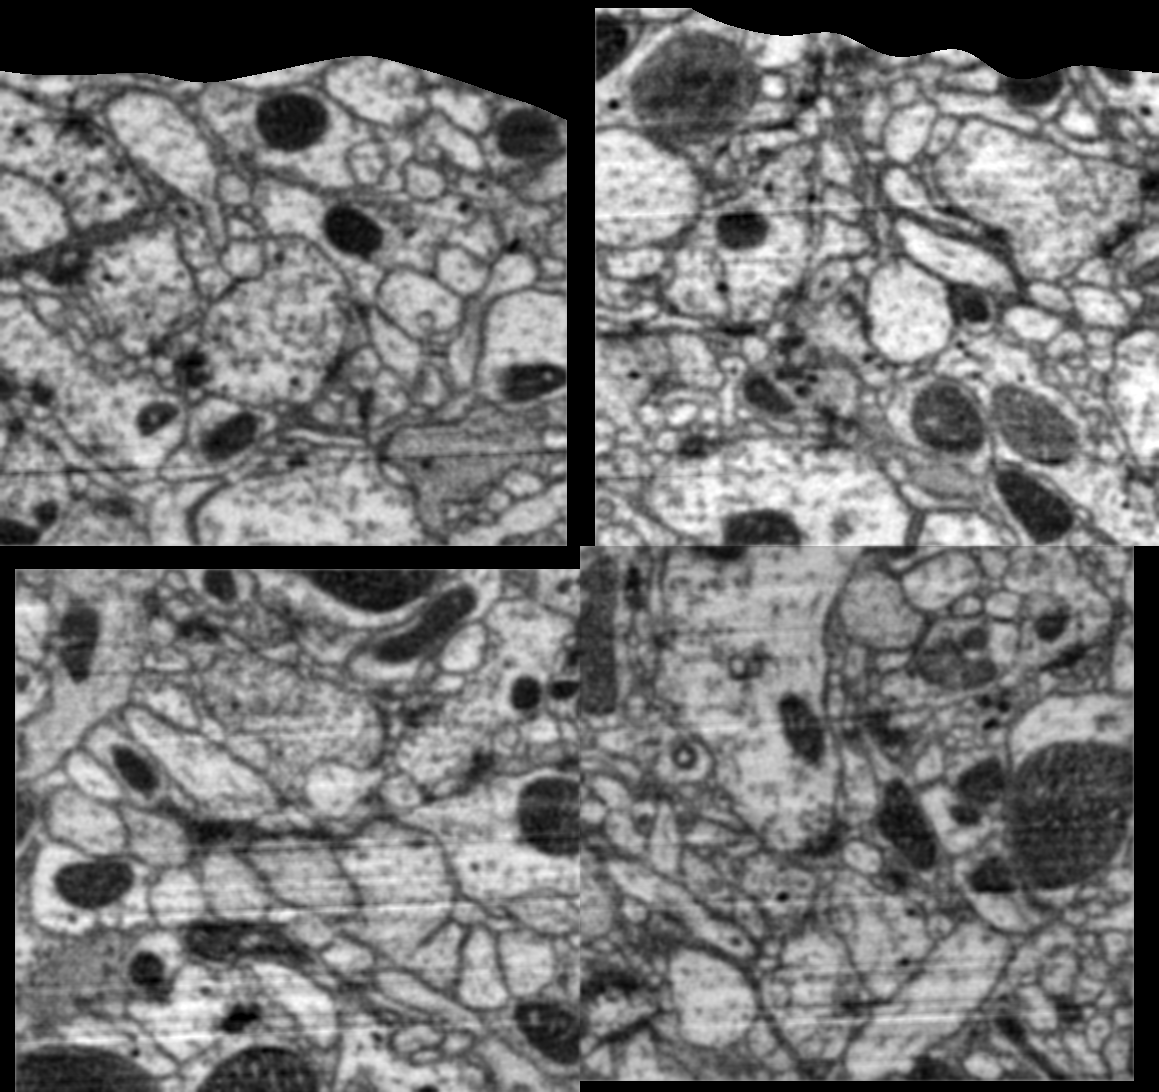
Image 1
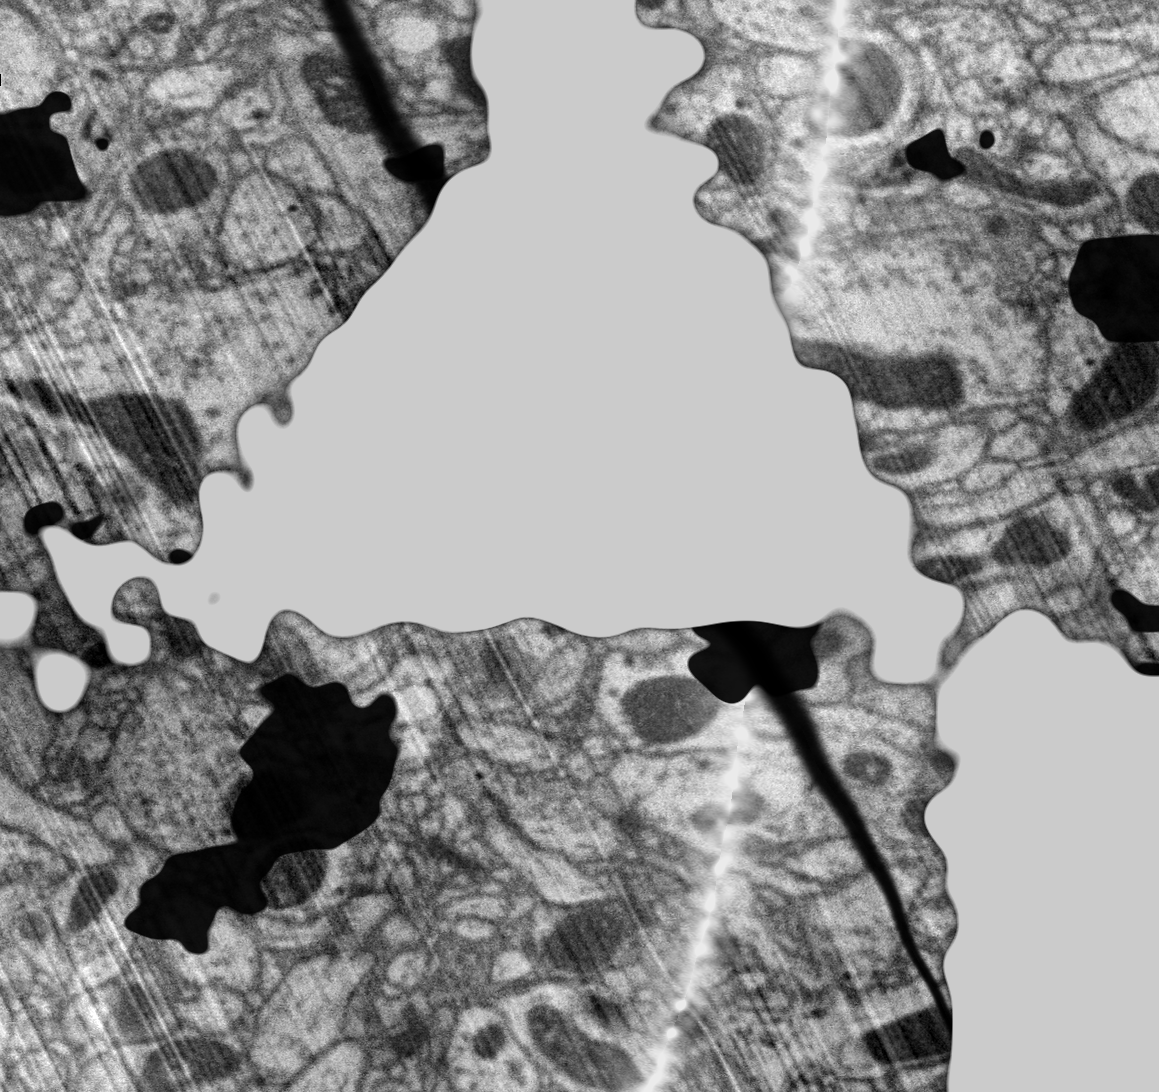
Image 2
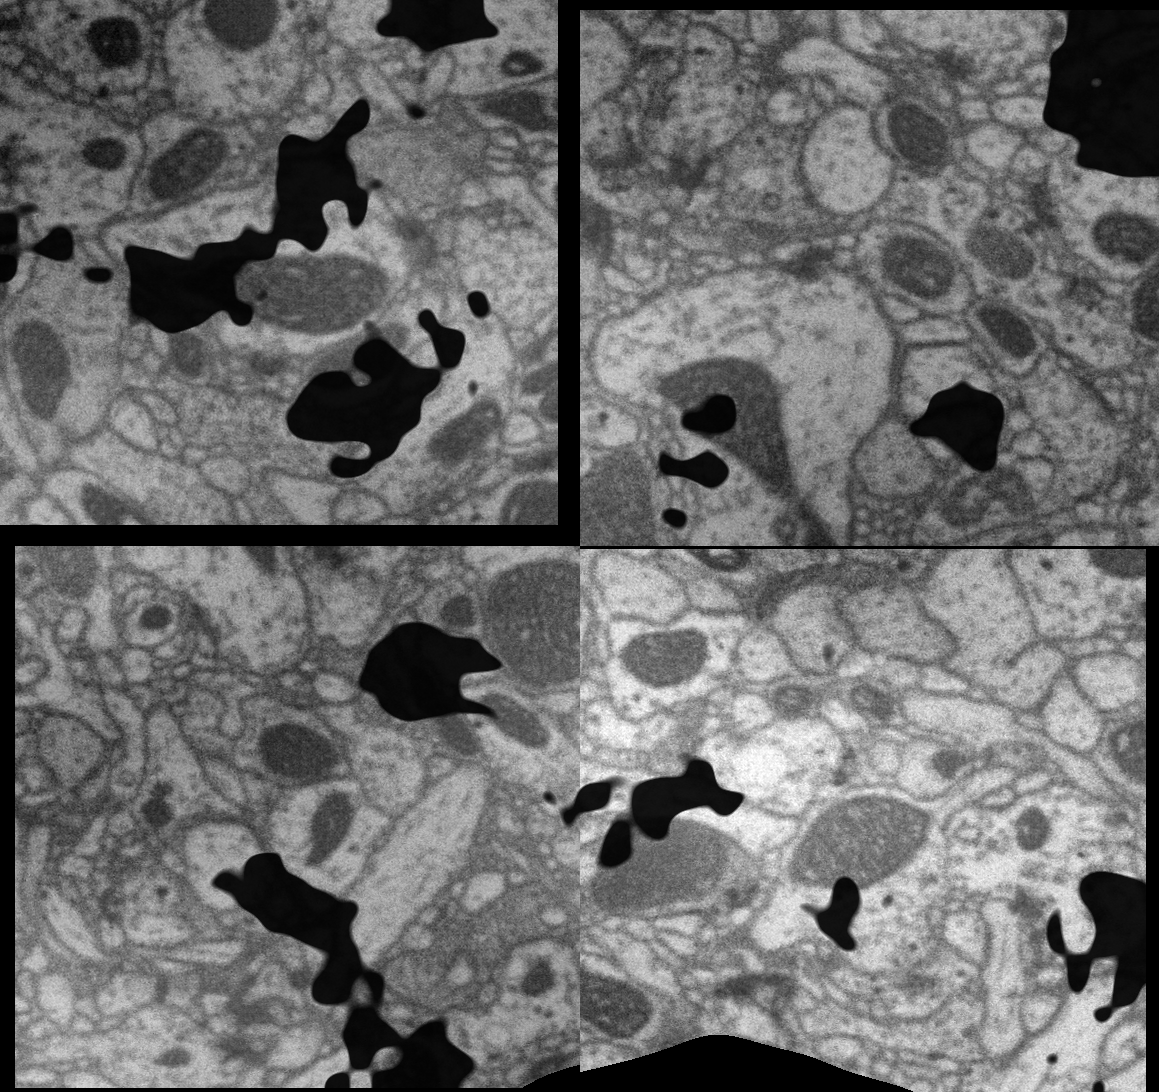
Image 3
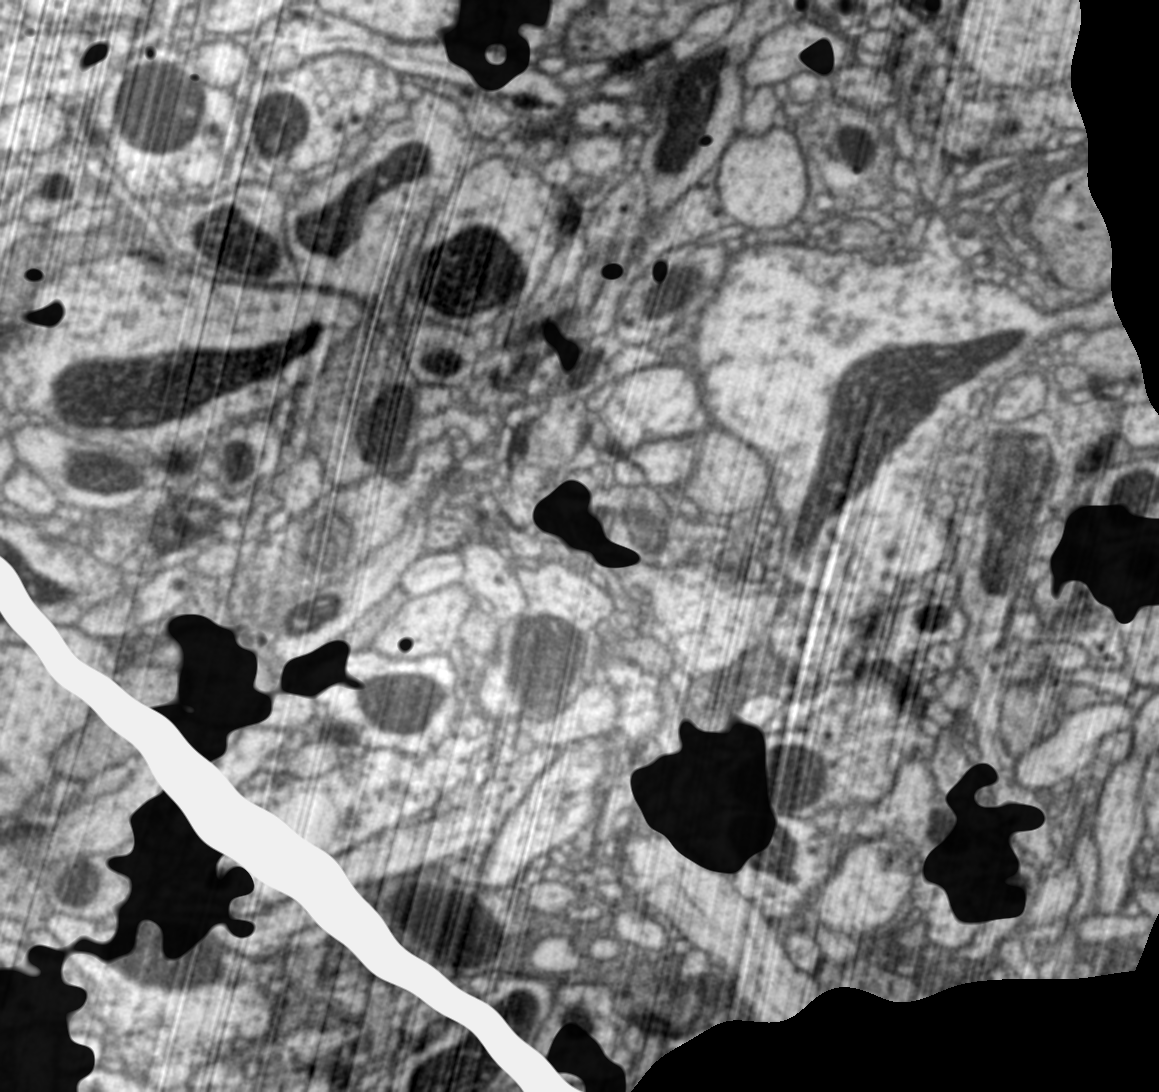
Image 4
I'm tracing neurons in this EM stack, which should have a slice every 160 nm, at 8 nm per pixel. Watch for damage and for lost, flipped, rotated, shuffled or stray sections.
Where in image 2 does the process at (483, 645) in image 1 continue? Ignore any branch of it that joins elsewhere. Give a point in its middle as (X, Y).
(987, 474)

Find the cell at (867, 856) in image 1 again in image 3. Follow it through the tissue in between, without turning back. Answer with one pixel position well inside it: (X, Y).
(330, 687)

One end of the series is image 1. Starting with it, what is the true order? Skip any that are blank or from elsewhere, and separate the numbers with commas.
1, 3, 4, 2

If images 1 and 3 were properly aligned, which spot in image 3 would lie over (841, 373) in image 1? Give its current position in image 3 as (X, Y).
(799, 215)

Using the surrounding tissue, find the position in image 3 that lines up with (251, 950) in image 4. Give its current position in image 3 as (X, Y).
(784, 847)

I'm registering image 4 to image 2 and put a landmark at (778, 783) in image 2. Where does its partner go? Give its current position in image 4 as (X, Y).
(307, 814)

